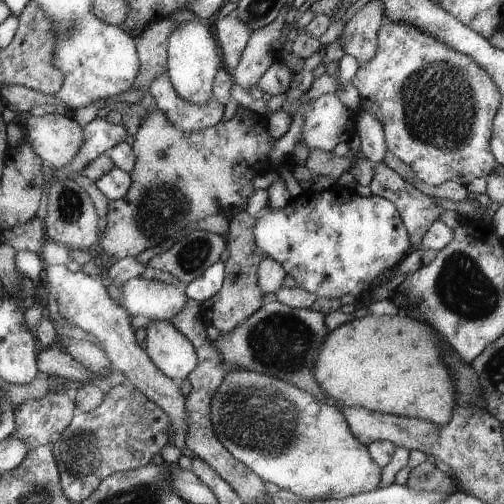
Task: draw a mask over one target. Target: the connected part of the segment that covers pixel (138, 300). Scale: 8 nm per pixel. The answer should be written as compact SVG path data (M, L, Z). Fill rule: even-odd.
M141 277L126 280L122 286L118 287L118 291L122 292L120 305L132 318L143 316L154 322L170 321L170 318L172 318L176 312L180 312L180 310L184 308L184 304L189 300L185 292L186 289L184 284L176 286L176 284L147 280Z

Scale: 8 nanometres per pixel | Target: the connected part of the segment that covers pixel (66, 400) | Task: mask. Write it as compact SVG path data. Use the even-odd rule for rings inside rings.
M64 388L58 392L48 392L40 400L26 400L14 408L15 432L12 436L22 440L28 450L46 445L56 447L62 432L72 422L75 409L71 393Z

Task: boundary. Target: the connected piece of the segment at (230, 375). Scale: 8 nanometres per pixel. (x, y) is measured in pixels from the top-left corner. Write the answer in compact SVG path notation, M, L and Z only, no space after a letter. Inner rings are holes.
M238 368L238 370L227 370L222 384L218 386L218 390L216 390L214 398L212 398L210 418L212 418L212 430L214 430L216 438L218 438L218 441L232 456L245 466L248 466L254 474L258 474L264 483L270 482L280 489L286 489L298 496L298 499L340 499L379 489L378 485L382 480L382 468L378 466L377 460L370 455L368 446L353 435L352 428L349 427L345 415L342 414L341 410L338 410L336 406L320 402L318 398L312 396L312 394L308 394L304 390L300 390L300 388L294 386L294 384L290 384L290 382L284 382L280 378L274 378L274 376L258 374L254 370L242 370L242 368Z

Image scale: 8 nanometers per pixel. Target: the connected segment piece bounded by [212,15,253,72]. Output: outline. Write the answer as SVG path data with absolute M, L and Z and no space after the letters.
M231 15L222 20L213 19L214 34L218 38L218 46L221 46L222 60L226 64L226 70L232 72L238 68L241 55L244 53L253 32L246 22Z

